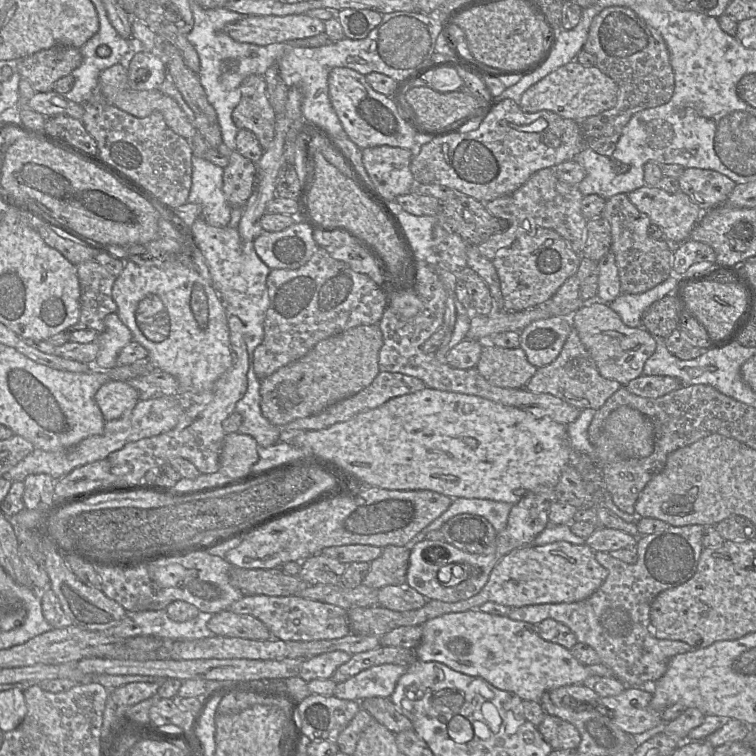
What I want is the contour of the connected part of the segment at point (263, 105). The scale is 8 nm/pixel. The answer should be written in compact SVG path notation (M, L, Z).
M252 74L240 85L241 99L232 112L238 129L250 130L266 150L274 138L275 112L269 102L262 75Z

